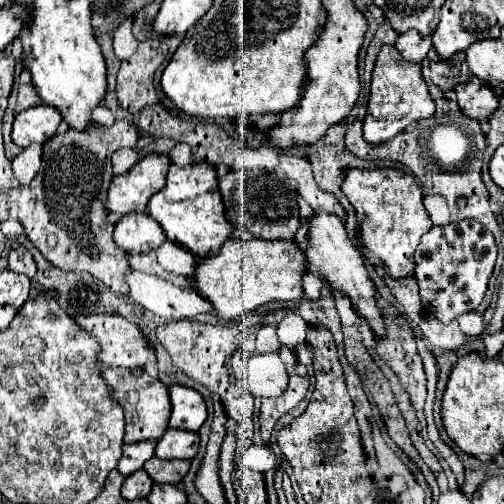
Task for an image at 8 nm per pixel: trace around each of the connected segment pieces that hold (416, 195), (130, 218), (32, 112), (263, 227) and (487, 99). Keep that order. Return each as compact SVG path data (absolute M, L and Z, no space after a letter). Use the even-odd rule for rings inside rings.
M395 167L351 169L341 185L341 191L357 209L359 233L363 243L361 251L365 251L365 257L371 259L371 265L383 267L387 275L397 279L413 275L415 247L419 245L423 233L433 227L423 207L423 193L417 181L403 169Z
M131 213L115 225L113 239L125 253L133 255L159 249L167 237L161 225L153 221L147 213Z
M37 105L19 113L13 121L11 139L17 147L25 149L31 143L49 141L61 123L61 113L49 105Z
M231 169L219 181L219 191L225 203L227 219L241 231L257 239L287 239L287 241L295 239L295 233L301 227L297 189L295 181L289 181L285 173L263 171L261 175L251 177L251 173L247 171Z
M471 77L469 83L455 85L457 103L459 109L477 121L489 119L497 109L497 97L489 85L479 81L477 77Z

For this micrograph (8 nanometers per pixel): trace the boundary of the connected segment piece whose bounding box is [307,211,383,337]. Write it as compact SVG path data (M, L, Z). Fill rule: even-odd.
M319 213L313 217L311 227L309 227L309 249L307 249L307 261L309 269L319 275L331 289L337 289L345 293L359 309L359 313L367 319L371 331L381 337L383 335L383 319L375 303L375 285L367 275L367 269L363 265L363 255L361 251L351 243L347 237L347 231L343 223L329 213Z

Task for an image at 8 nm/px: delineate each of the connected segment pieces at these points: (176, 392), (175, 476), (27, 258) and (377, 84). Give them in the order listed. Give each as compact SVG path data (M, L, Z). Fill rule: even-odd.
M173 385L169 389L169 395L173 405L169 427L197 431L197 427L201 427L203 421L207 419L207 407L203 397L195 389L183 385Z
M151 457L143 467L155 483L181 483L189 471L189 461L163 461L159 457Z
M17 245L17 247L11 249L11 253L9 253L9 269L15 271L15 273L25 273L29 279L33 279L35 271L37 271L31 253L23 245Z
M383 45L373 67L369 107L363 119L363 139L375 145L385 143L397 133L401 133L407 125L431 117L433 111L435 111L435 103L421 77L421 67L405 61L395 47Z

